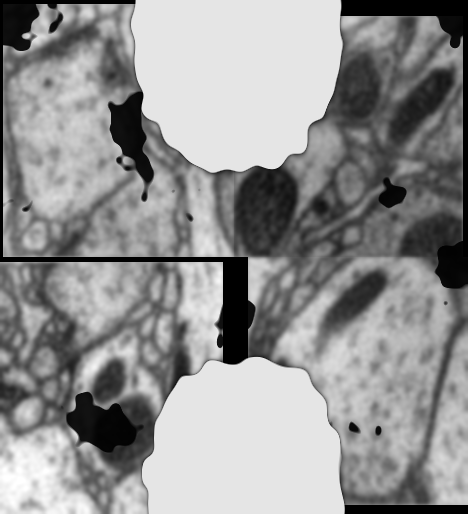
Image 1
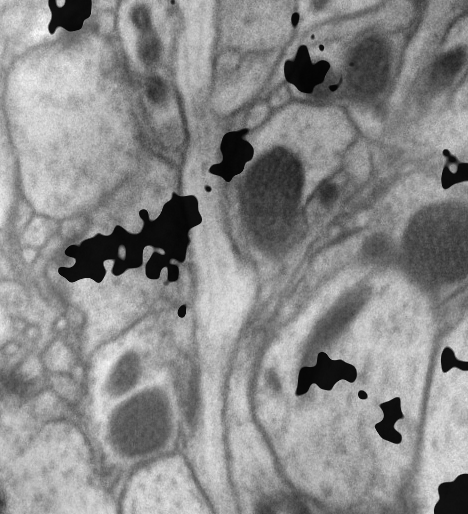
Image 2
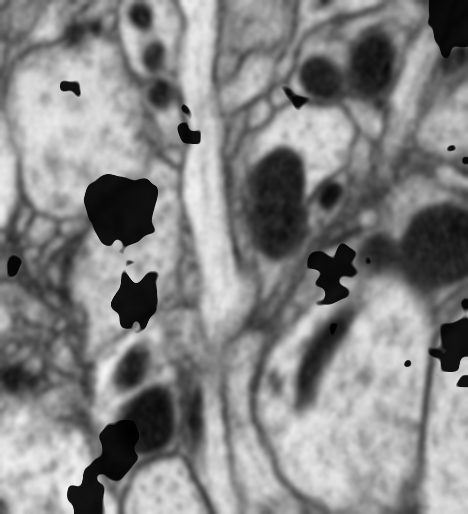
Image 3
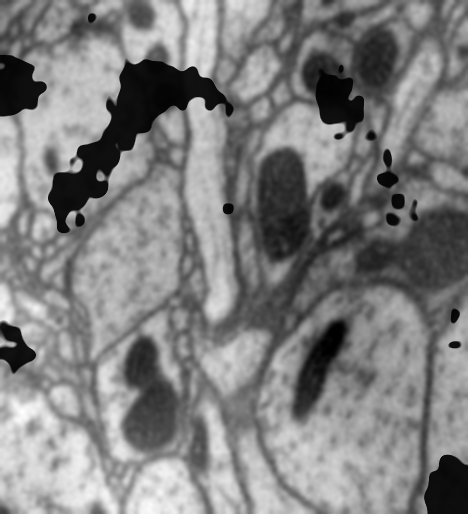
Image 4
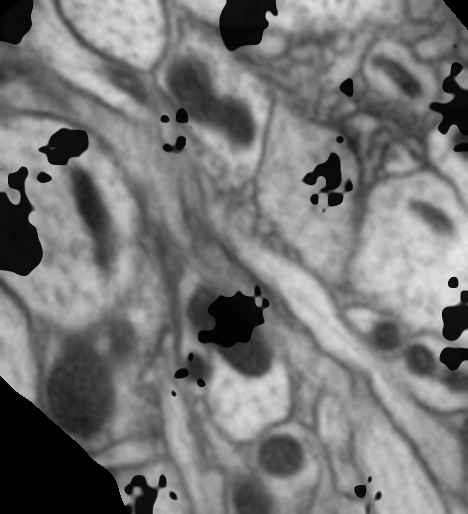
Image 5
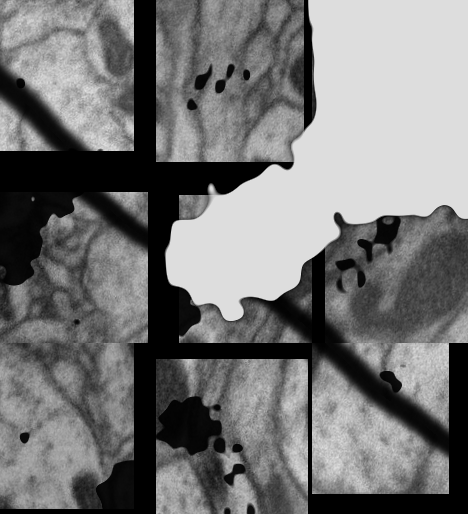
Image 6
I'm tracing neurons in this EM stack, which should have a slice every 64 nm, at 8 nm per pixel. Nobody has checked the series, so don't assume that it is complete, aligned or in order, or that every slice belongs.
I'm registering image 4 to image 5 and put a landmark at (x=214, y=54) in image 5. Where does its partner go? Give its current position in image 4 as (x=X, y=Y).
(x=119, y=425)

